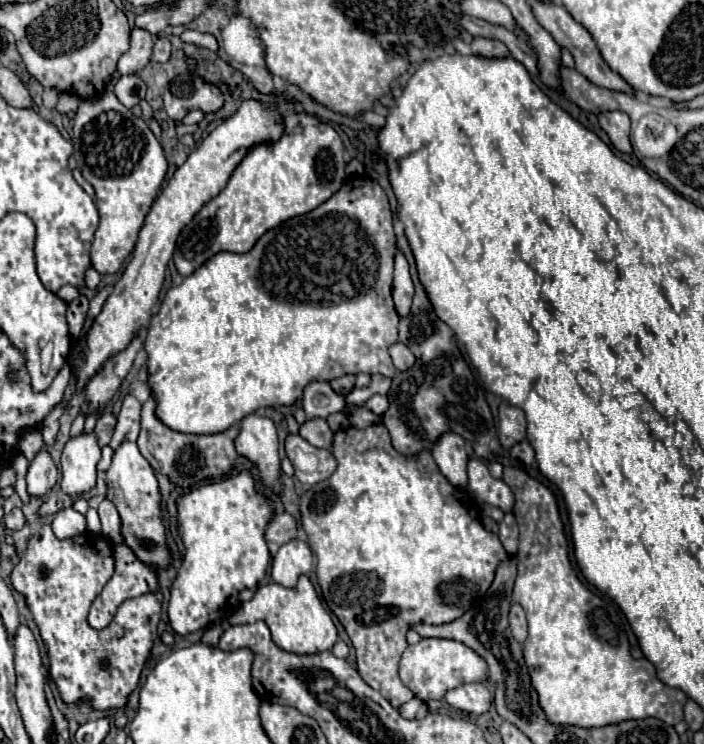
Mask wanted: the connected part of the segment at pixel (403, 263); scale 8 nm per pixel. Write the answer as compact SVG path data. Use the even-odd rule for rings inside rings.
M400 250L394 256L394 286L392 286L392 294L394 294L394 306L396 306L398 316L408 316L412 296L414 296L414 284L412 284L410 272L408 272L408 260Z

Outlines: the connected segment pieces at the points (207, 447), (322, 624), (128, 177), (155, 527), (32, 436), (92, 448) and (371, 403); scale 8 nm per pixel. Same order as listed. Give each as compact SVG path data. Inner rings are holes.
M150 396L148 402L142 404L142 432L140 432L140 446L144 456L150 456L158 462L158 470L168 476L174 484L188 490L190 486L198 484L204 478L214 478L230 472L236 464L236 448L234 438L238 434L238 426L230 426L224 432L216 434L182 434L168 428L156 416L156 398Z
M302 574L298 578L298 588L284 588L276 582L260 586L258 592L252 596L252 600L242 602L236 608L236 612L230 616L230 624L252 624L258 620L268 624L268 628L272 632L272 640L276 642L276 646L280 646L286 652L316 654L316 652L330 650L338 640L336 626L334 626L330 614L324 610L320 598L306 574Z
M104 92L96 100L80 98L72 146L78 170L96 190L94 204L100 214L100 226L90 248L92 268L100 274L116 274L138 242L138 232L160 192L168 162L148 124L122 106L112 92Z
M124 440L112 456L112 464L106 472L110 492L108 496L114 498L116 508L122 518L122 534L126 538L126 544L134 550L134 554L144 562L144 564L154 564L156 568L168 566L170 556L166 550L166 540L164 540L164 524L160 520L160 494L158 494L158 480L154 476L152 466L148 460L140 454L136 442ZM116 490L120 492L120 500L116 500Z
M32 430L28 432L24 438L22 438L22 444L20 444L20 453L24 454L28 460L34 460L34 456L42 450L42 440L38 440L38 430Z
M94 430L68 440L62 452L62 490L66 494L84 494L96 484L96 462L100 460L98 436Z
M376 394L376 396L372 396L368 402L366 402L366 408L368 410L372 410L376 416L382 416L386 410L388 410L388 398L386 396L380 396L380 394Z

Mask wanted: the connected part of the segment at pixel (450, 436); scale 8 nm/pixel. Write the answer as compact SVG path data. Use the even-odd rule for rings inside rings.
M444 432L436 444L432 446L432 456L434 462L438 464L440 472L456 486L456 488L466 488L468 478L466 478L466 450L464 450L464 438L454 434L454 432Z

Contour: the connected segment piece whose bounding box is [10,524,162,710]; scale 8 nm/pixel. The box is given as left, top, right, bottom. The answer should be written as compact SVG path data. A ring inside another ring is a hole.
M48 524L38 526L28 542L26 554L20 556L20 562L16 564L12 572L12 586L24 594L26 606L30 608L34 622L38 624L40 636L46 644L48 656L50 656L50 676L58 686L60 698L66 704L78 704L82 700L88 700L92 710L114 710L114 708L126 708L130 694L138 688L140 674L146 666L146 660L150 656L150 650L154 646L154 640L158 636L158 622L162 616L162 592L146 592L138 598L128 598L120 604L114 620L110 622L108 628L104 630L94 630L88 624L88 610L96 596L102 592L104 584L111 579L114 574L114 550L112 544L100 536L100 534L80 534L82 540L78 538L68 538L68 540L58 540L52 534L52 528ZM46 564L50 570L50 576L46 580L40 578L38 568Z

